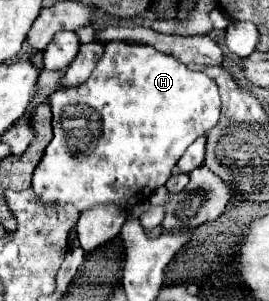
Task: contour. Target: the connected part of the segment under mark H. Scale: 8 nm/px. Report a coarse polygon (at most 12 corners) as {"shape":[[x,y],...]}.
{"shape":[[105,44],[53,92],[43,204],[129,210],[221,114],[217,86]]}

